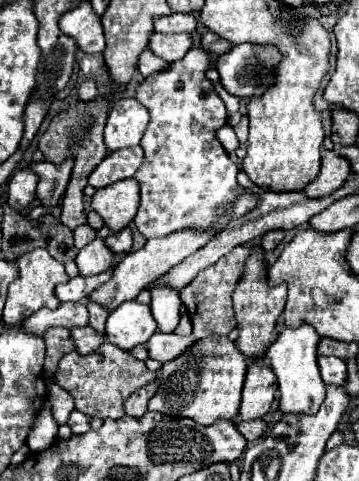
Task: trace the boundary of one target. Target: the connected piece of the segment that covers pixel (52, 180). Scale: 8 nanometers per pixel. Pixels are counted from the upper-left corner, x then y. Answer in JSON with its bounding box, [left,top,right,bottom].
[27,153,73,207]

